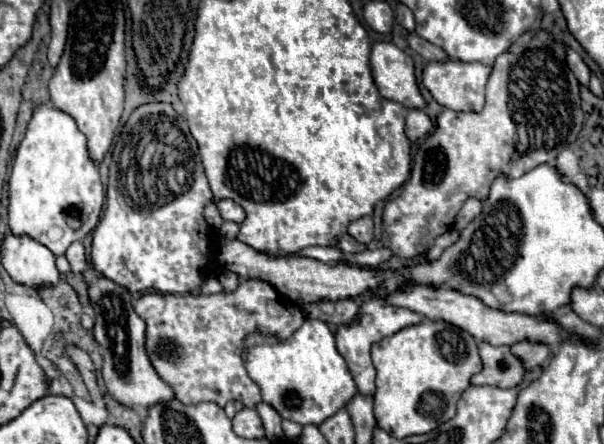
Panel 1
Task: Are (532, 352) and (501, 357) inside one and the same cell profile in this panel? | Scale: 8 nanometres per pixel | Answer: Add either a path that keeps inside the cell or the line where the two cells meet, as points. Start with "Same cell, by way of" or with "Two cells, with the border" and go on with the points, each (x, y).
Two cells, with the border (511, 346), (511, 352), (518, 359), (521, 359), (521, 362), (524, 364), (524, 367), (527, 369), (527, 371)

